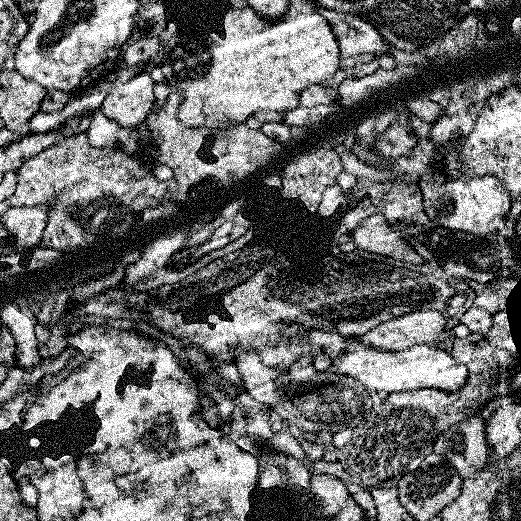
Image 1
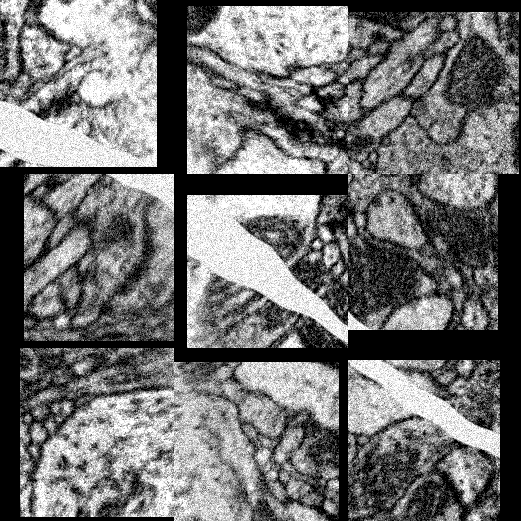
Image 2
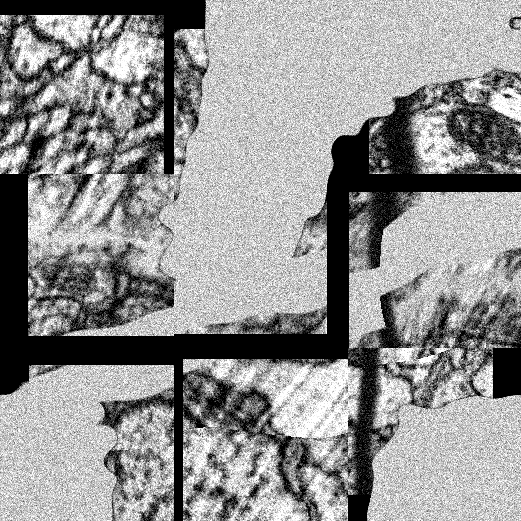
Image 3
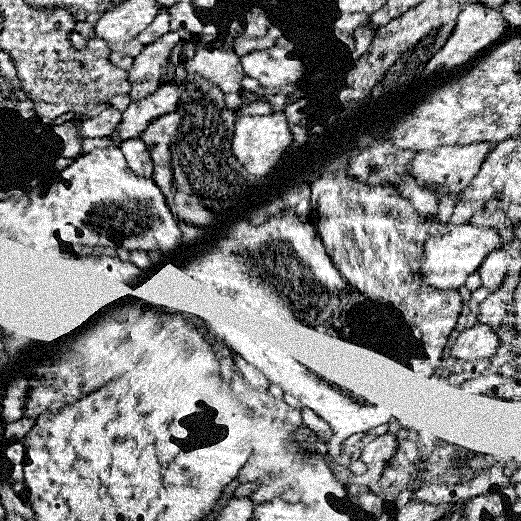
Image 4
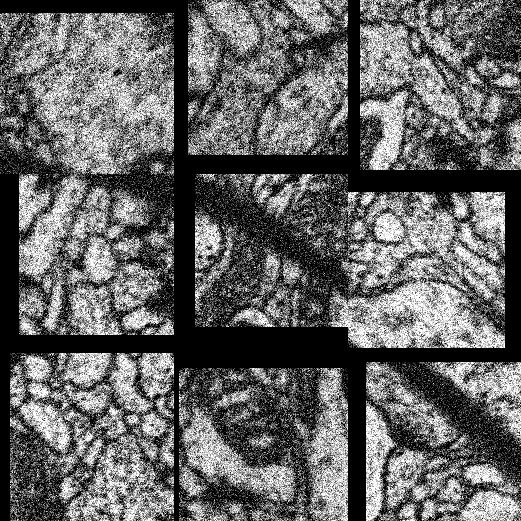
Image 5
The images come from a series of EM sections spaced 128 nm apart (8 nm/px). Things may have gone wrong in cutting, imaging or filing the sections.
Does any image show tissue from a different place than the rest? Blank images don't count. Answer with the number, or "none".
none

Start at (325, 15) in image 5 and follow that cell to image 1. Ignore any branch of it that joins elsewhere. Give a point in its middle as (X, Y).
(424, 327)

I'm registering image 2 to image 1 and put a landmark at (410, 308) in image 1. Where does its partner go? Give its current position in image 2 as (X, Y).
(406, 306)

